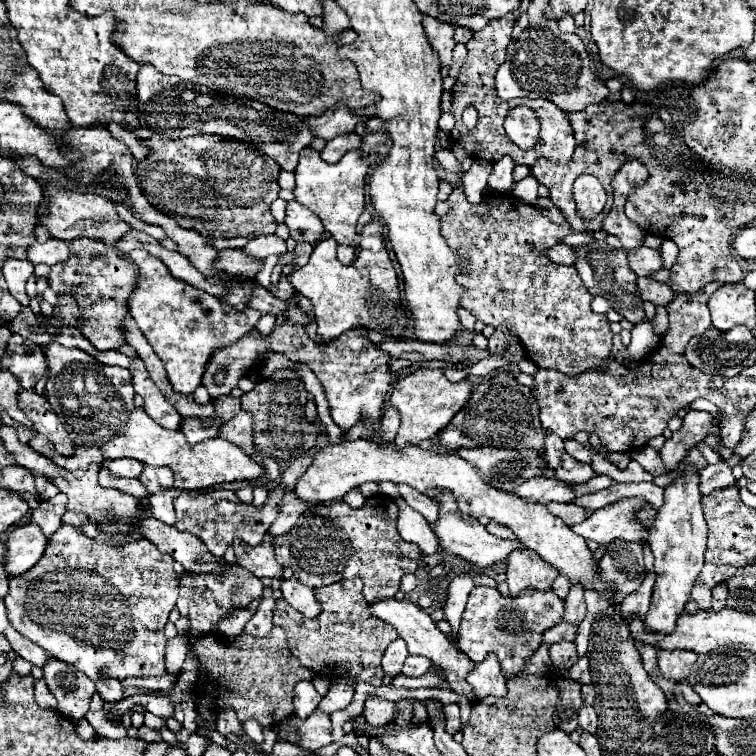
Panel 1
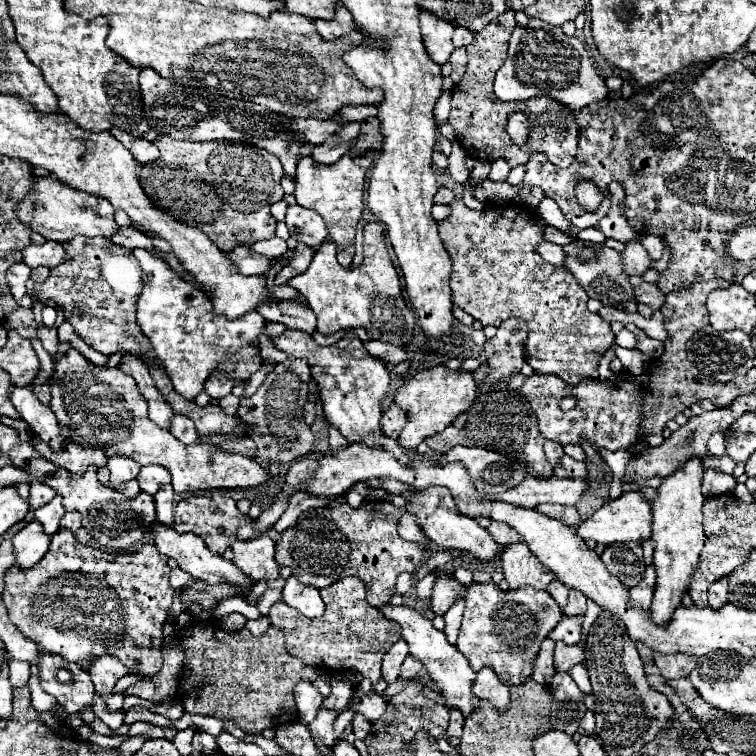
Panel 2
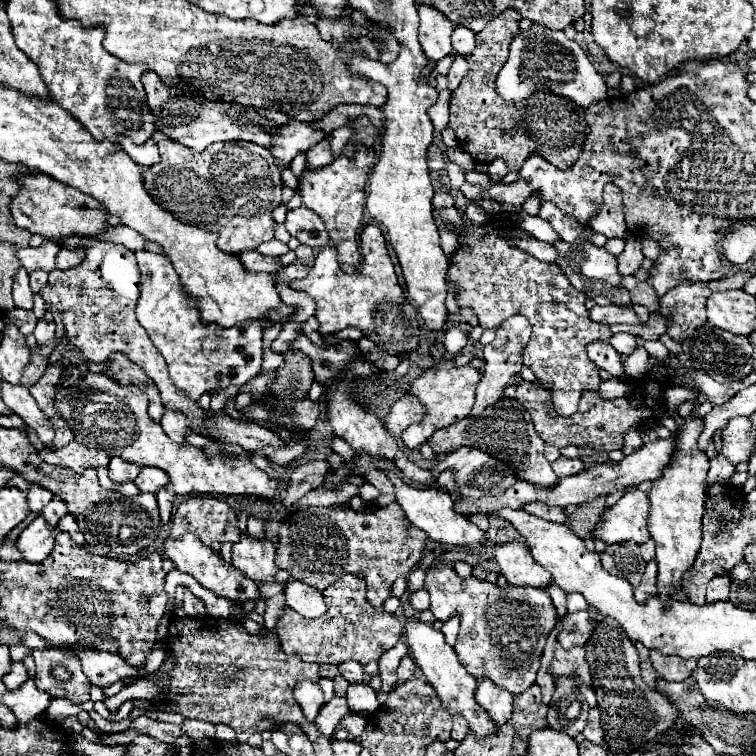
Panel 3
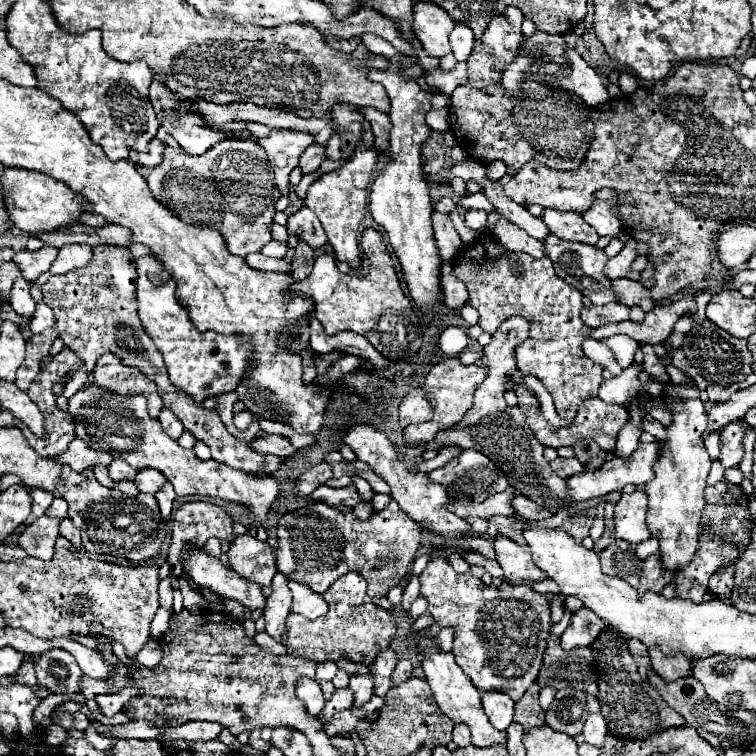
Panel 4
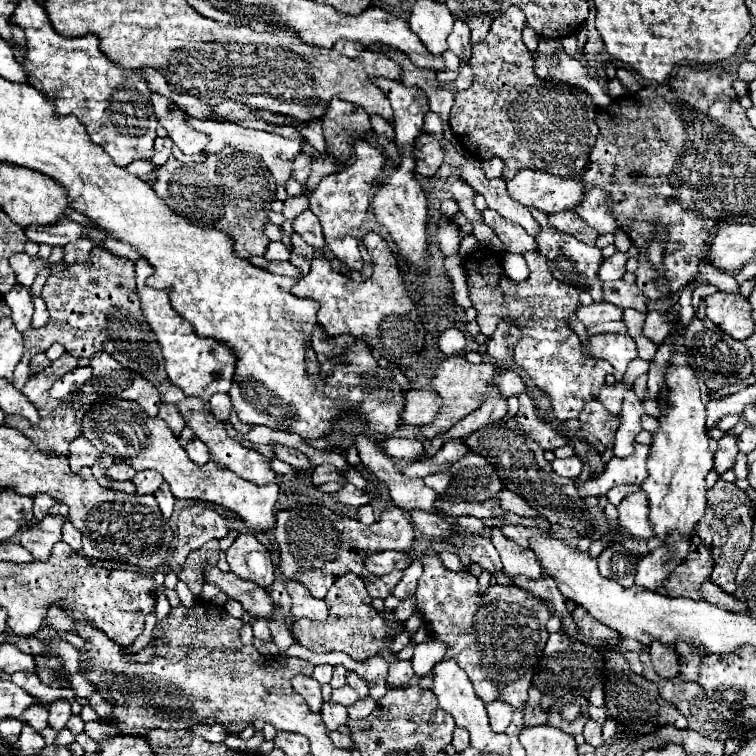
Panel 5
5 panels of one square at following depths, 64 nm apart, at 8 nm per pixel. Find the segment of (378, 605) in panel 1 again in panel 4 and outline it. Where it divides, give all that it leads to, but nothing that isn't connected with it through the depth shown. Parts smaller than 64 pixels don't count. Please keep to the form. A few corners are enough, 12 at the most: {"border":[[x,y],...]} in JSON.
{"border":[[432,638],[422,670],[436,704],[472,730],[478,748],[506,742],[480,704],[480,690],[464,676],[452,652]]}

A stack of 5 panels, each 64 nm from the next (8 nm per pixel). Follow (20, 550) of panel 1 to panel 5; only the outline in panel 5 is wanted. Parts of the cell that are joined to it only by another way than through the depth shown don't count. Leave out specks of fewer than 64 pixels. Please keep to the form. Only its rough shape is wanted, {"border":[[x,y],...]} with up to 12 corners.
{"border":[[46,516],[22,532],[22,546],[48,560],[66,516]]}

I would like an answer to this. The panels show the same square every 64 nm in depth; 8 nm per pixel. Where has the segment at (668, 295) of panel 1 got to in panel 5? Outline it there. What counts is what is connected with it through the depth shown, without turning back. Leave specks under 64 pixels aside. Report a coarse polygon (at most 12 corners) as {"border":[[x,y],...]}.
{"border":[[604,284],[604,302],[644,312],[648,298],[636,284]]}

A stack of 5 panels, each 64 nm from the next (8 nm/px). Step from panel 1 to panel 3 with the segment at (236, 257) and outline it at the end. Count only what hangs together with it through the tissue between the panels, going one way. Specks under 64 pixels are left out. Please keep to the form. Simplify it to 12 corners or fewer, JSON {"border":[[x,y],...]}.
{"border":[[242,252],[242,264],[252,272],[280,272],[278,258]]}

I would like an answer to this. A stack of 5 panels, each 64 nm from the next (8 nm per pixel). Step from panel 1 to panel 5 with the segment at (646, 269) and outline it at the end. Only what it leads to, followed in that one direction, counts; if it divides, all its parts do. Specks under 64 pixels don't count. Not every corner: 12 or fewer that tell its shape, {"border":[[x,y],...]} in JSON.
{"border":[[616,252],[600,264],[600,280],[620,280],[628,256]]}

